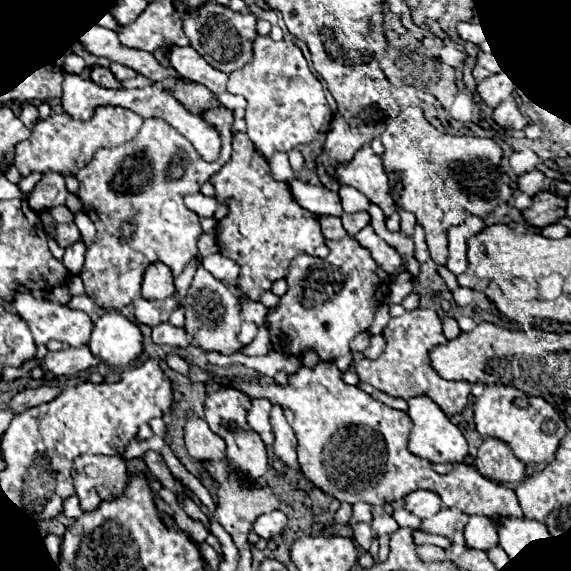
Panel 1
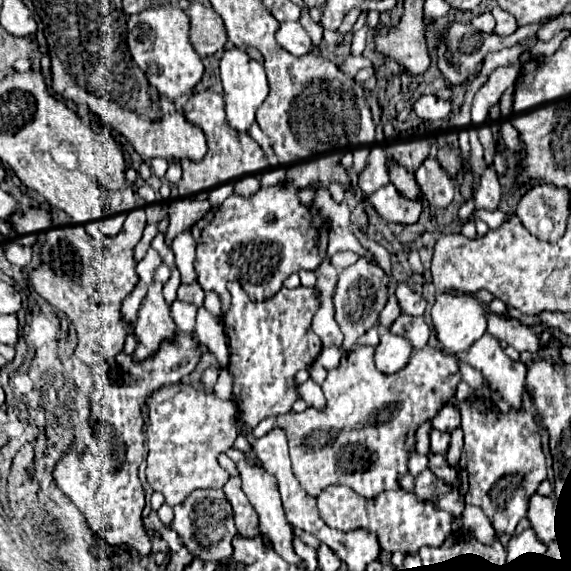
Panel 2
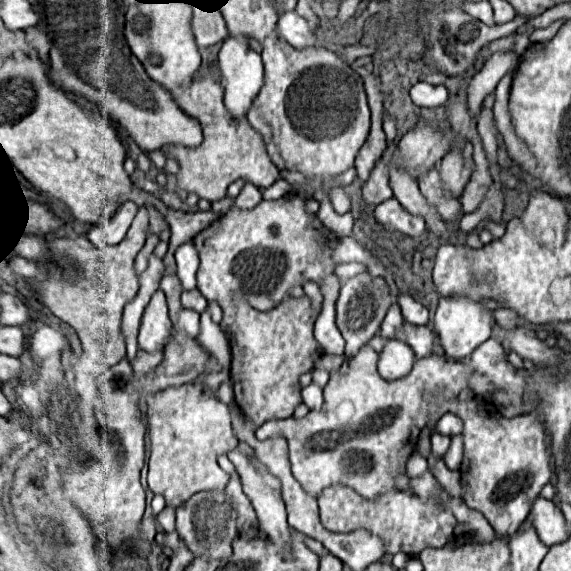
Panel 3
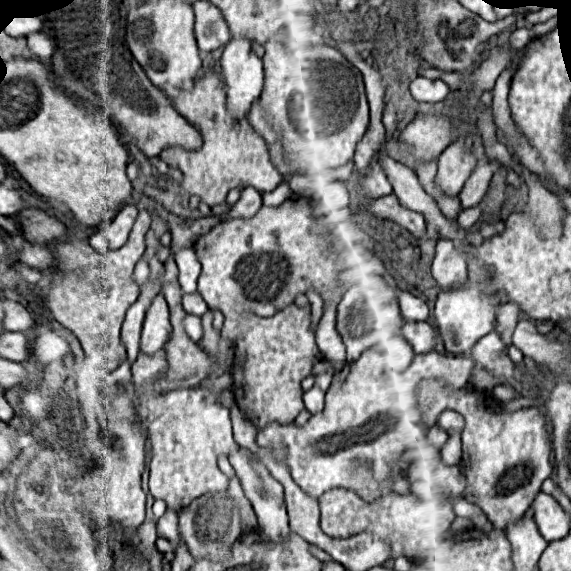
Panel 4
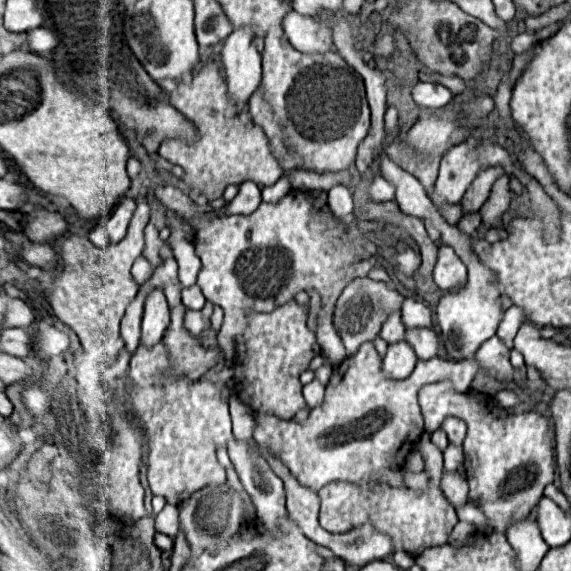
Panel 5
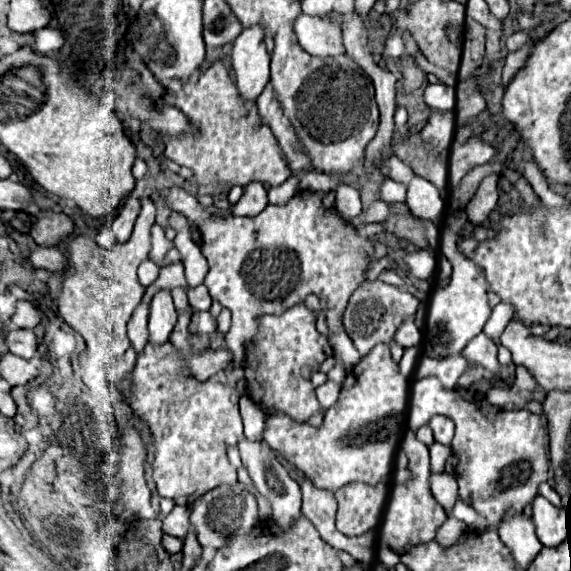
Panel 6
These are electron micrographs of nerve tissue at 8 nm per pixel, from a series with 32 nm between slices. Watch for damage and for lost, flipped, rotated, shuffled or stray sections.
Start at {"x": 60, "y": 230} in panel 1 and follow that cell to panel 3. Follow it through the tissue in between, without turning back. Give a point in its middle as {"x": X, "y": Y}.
{"x": 440, "y": 443}

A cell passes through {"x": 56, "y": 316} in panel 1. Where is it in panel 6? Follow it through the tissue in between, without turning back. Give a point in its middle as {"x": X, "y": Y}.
{"x": 483, "y": 352}

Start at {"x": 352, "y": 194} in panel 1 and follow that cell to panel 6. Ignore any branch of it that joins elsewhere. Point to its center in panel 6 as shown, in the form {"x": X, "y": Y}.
{"x": 206, "y": 322}

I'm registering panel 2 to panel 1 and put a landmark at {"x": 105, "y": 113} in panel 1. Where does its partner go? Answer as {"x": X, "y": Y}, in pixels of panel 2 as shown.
{"x": 344, "y": 525}

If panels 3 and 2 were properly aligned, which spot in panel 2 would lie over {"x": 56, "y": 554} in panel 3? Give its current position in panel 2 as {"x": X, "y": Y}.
{"x": 55, "y": 550}

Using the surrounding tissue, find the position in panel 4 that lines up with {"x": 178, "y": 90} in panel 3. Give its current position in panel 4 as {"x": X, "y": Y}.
{"x": 179, "y": 95}

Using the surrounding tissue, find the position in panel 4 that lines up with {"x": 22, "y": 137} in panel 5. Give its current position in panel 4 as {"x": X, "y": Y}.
{"x": 23, "y": 142}

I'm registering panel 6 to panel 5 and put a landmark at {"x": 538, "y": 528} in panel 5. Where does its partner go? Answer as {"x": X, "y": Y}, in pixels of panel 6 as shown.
{"x": 531, "y": 527}

